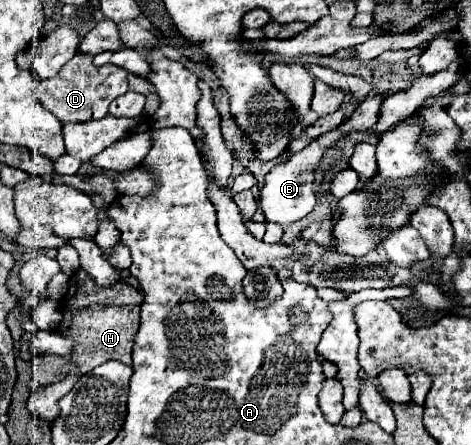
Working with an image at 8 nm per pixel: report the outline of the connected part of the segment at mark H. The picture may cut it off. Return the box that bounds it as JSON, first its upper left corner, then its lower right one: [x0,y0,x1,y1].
[57,269,143,373]

